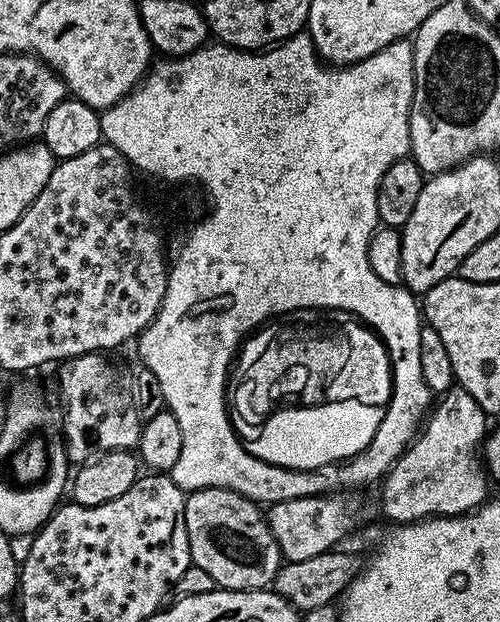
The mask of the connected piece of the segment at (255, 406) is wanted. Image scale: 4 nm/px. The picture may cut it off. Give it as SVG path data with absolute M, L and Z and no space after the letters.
M304 308L293 314L283 315L281 318L275 319L273 322L267 322L257 329L253 334L246 337L242 341L237 353L236 363L232 368L232 375L228 380L228 415L231 424L234 425L234 431L237 432L239 441L246 444L254 436L256 436L256 426L262 414L288 414L288 412L308 412L310 406L324 406L324 404L332 404L334 400L340 398L340 386L342 380L356 380L354 386L354 396L378 396L378 404L386 408L390 404L390 393L392 391L392 365L386 350L386 345L381 339L363 321L355 318L351 313L341 310L319 310L316 308Z

